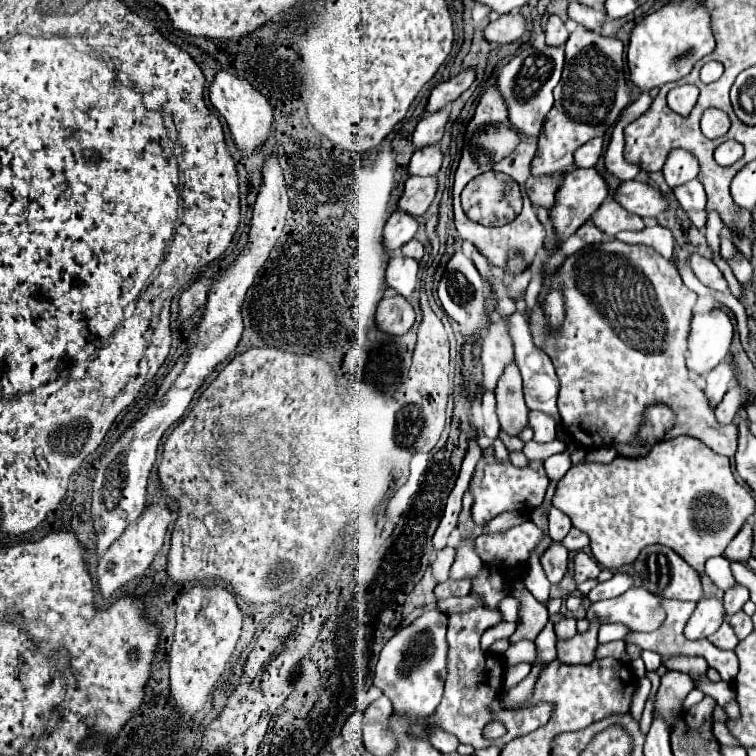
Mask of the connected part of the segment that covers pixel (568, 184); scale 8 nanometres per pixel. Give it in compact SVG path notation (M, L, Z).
M591 167L591 169L573 169L571 173L567 173L567 177L563 179L563 185L557 191L557 203L555 207L549 211L553 217L553 227L555 233L559 233L559 237L563 237L563 241L573 235L585 221L591 219L591 215L599 209L599 205L609 197L609 185L607 181L601 177L601 173Z

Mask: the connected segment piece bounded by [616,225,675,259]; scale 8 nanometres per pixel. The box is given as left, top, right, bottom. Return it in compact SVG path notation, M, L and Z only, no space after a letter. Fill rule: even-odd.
M651 225L645 227L643 231L621 231L616 235L616 239L631 245L647 245L659 251L659 255L665 259L673 257L673 247L675 247L673 233L661 225Z

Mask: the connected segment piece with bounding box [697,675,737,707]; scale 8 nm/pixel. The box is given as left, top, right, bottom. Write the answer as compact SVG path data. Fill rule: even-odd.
M707 675L701 677L701 683L697 685L697 689L701 689L705 695L715 697L719 707L727 707L731 701L737 699L736 692L733 691L733 687L729 683L725 683L725 681L711 683L711 681L707 681Z

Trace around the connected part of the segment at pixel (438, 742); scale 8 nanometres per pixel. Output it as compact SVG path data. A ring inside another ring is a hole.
M429 609L413 623L401 627L381 649L373 685L379 687L393 701L395 713L409 715L413 723L411 731L415 735L429 737L431 745L441 753L453 753L459 747L455 735L449 735L441 729L425 731L421 721L417 721L421 717L431 715L443 697L443 685L447 679L447 649L449 649L445 631L447 631L447 615L441 613L439 609Z

